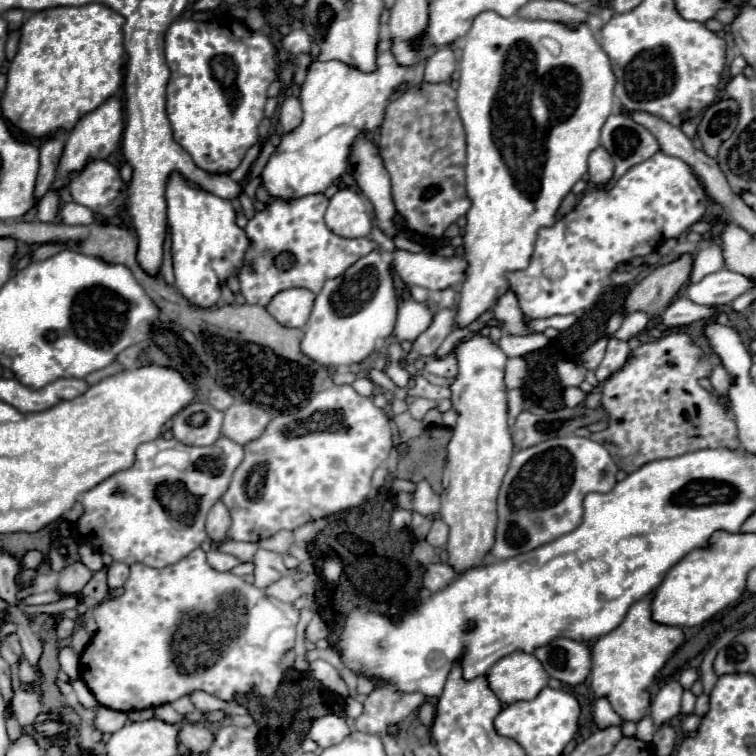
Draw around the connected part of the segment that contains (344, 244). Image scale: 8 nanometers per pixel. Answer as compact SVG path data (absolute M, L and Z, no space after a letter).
M308 194L300 202L272 202L256 212L246 224L252 246L246 254L246 266L240 270L240 288L248 304L266 306L278 292L288 288L308 288L318 294L326 280L340 276L358 258L376 250L370 238L340 238L324 222L328 198Z

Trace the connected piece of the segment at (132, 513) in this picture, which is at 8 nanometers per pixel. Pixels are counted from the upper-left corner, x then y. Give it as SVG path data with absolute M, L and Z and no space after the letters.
M220 436L212 446L186 446L176 442L174 438L164 440L156 438L152 442L140 444L136 450L136 460L132 468L122 470L92 490L80 496L84 504L84 514L78 524L72 526L74 536L80 544L88 544L98 552L106 552L116 562L124 564L146 564L152 568L164 568L176 564L180 558L188 556L196 550L208 536L204 530L208 510L220 500L224 490L232 480L234 470L244 460L244 446Z

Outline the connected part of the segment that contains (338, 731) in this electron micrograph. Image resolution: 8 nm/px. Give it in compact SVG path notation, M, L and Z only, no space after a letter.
M326 714L312 722L308 738L312 738L320 748L328 748L342 742L348 734L350 734L350 726L342 716Z

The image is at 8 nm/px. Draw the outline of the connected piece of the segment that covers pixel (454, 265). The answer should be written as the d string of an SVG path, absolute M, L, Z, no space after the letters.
M396 250L392 254L392 268L410 286L416 284L428 290L444 290L458 286L464 280L466 262L458 256L440 258L426 256L424 252L410 254L406 250Z

